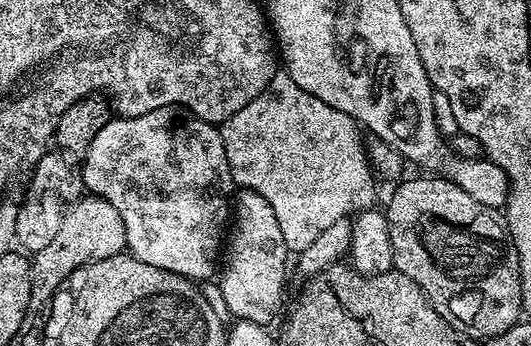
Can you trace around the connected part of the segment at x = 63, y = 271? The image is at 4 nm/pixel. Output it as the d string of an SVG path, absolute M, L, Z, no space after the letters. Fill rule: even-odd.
M82 196L64 214L62 224L58 224L58 233L54 240L46 244L46 248L35 251L32 263L32 279L30 280L29 315L35 316L40 309L51 303L53 294L60 285L80 266L90 264L94 260L109 258L125 249L124 225L114 212L114 206L95 196Z

